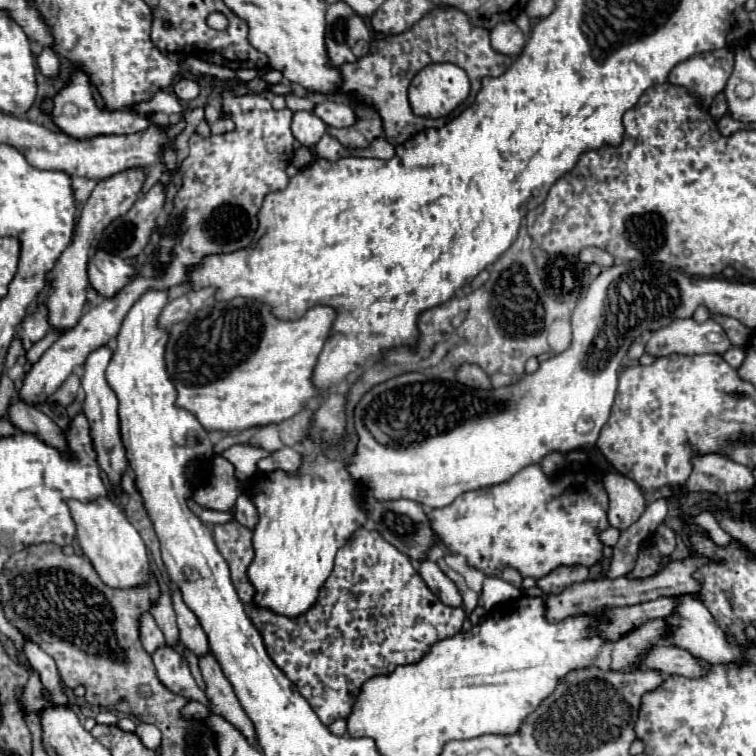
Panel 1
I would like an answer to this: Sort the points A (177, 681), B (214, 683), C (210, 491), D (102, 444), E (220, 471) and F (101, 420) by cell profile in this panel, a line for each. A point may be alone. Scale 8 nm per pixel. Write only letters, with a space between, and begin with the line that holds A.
A
B
C E
D F

